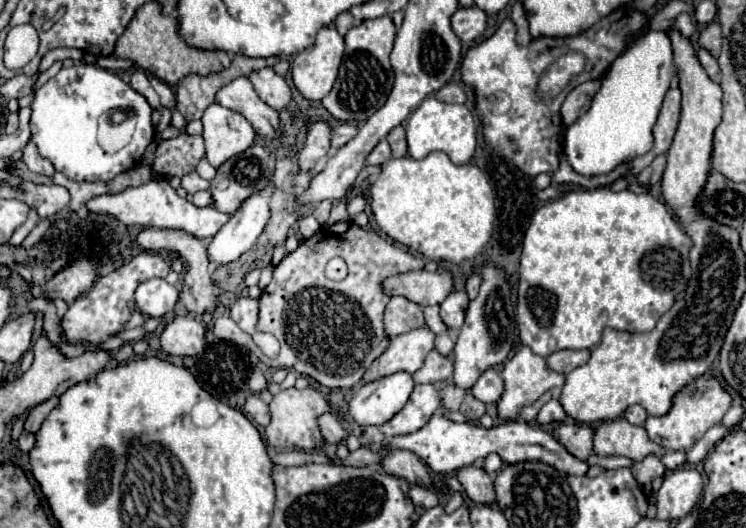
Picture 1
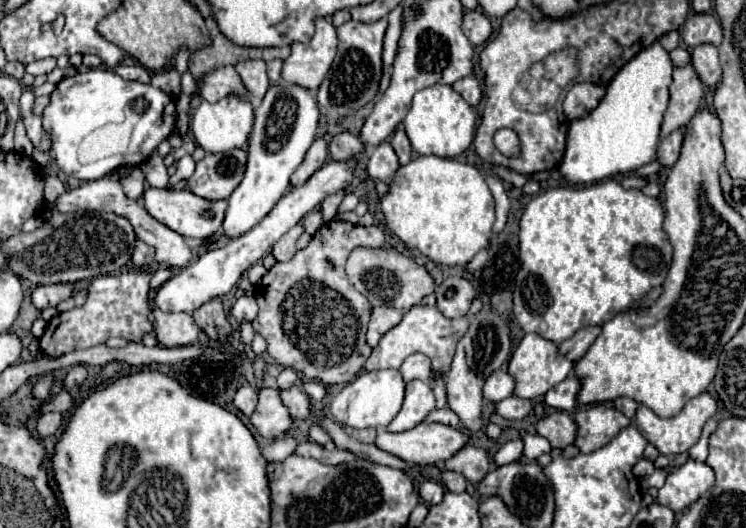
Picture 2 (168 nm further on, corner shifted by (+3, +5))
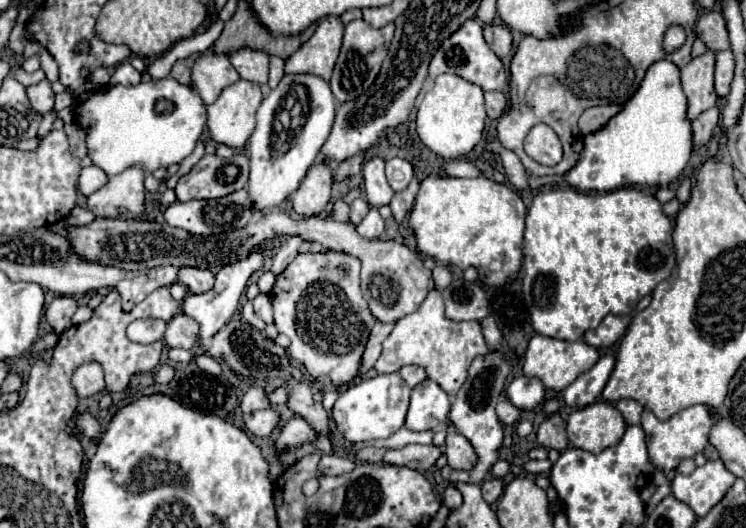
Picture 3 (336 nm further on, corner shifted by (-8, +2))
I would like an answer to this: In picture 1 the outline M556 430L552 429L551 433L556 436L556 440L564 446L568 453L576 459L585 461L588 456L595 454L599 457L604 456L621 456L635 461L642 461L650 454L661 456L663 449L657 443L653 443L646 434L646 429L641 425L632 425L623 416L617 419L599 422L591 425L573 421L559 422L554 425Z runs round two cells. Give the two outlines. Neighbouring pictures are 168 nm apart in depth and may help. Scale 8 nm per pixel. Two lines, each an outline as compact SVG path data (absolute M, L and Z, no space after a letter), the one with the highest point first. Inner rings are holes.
M623 416L593 425L593 454L621 456L642 461L650 454L661 456L663 449L653 443L641 425L632 425Z
M568 420L556 423L555 427L556 430L552 429L551 433L576 459L585 461L593 454L593 425Z

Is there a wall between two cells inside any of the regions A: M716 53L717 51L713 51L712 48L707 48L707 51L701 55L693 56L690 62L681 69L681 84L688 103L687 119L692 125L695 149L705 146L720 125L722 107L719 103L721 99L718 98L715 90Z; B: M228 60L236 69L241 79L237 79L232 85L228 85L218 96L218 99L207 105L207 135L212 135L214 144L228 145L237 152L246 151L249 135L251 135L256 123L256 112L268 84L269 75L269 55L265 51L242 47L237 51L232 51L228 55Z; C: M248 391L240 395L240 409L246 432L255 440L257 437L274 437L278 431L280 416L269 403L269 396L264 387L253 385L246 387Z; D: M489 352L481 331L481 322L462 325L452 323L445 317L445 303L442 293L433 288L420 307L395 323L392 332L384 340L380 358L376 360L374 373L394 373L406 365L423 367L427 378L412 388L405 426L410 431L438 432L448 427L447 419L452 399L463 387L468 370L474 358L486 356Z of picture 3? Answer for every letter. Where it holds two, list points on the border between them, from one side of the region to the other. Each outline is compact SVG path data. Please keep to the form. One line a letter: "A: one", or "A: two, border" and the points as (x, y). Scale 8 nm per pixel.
A: two, border (718, 105), (710, 106), (702, 111), (691, 122)
B: two, border (241, 78), (253, 80), (264, 90)
C: two, border (271, 407), (268, 406), (243, 414)
D: two, border (426, 378), (433, 380), (451, 399)

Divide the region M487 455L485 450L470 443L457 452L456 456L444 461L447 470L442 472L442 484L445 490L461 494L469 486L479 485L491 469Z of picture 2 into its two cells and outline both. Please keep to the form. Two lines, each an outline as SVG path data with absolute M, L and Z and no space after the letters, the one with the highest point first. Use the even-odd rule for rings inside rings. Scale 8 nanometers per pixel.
M470 443L457 452L456 456L444 461L446 471L462 474L469 486L475 487L483 481L491 469L490 458L487 455L485 450Z
M445 471L442 472L442 477L442 484L448 492L461 494L461 492L464 492L469 488L469 483L467 483L467 480L462 474L452 471Z

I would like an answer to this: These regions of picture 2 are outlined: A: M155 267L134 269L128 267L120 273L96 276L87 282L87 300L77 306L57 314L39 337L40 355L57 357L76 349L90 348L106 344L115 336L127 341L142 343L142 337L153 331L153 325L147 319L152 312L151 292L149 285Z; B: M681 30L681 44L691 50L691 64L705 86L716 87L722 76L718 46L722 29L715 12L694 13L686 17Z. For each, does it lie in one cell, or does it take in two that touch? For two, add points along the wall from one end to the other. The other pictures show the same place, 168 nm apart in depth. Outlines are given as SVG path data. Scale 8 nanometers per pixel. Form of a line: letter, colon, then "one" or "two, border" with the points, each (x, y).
A: one
B: two, border (717, 47), (712, 43), (700, 43), (690, 49)

